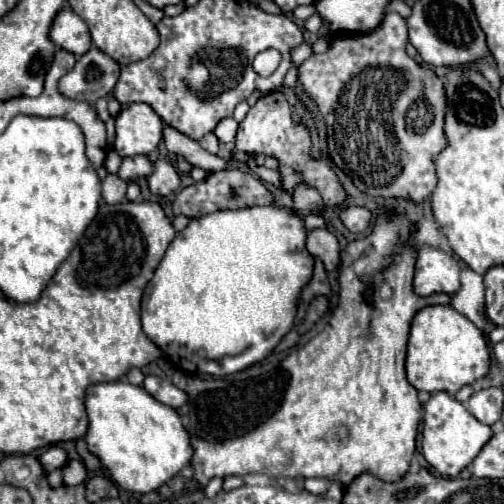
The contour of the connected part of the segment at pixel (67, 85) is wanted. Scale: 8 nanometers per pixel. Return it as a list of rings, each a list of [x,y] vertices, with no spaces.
[[[93,46],[59,80],[59,92],[71,100],[95,102],[113,92],[119,78],[119,64]]]

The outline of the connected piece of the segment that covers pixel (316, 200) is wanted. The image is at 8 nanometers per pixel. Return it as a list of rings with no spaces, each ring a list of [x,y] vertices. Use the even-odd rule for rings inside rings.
[[[299,182],[293,192],[293,202],[295,202],[295,208],[299,208],[299,210],[317,212],[321,208],[321,194],[311,184]]]

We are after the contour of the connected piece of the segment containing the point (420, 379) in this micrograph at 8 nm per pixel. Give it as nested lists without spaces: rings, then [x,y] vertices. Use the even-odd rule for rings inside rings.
[[[425,306],[411,322],[405,368],[407,380],[417,390],[431,394],[445,390],[455,396],[461,386],[473,384],[489,372],[489,350],[481,330],[453,306]]]

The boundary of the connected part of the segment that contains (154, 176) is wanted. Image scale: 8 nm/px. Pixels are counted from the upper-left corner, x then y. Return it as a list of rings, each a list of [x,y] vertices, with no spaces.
[[[159,158],[155,164],[153,164],[153,172],[147,176],[147,182],[149,182],[149,190],[157,196],[167,196],[171,194],[173,190],[179,188],[179,172],[171,166],[171,162]]]

